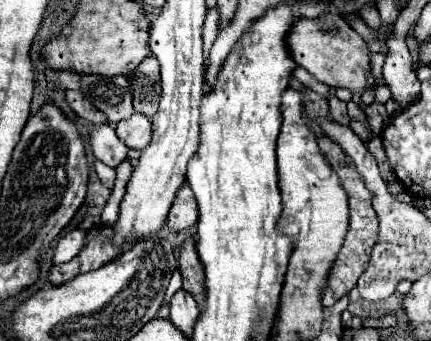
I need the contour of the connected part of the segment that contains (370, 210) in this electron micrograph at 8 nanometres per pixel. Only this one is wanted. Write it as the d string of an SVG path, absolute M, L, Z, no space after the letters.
M320 137L318 145L320 145L322 153L328 157L332 169L338 173L340 183L346 189L348 199L350 199L350 229L348 229L346 241L344 241L344 245L340 249L340 257L336 259L336 263L334 263L334 267L330 271L328 287L322 293L322 303L328 307L334 301L338 301L340 297L348 295L356 287L358 277L366 271L372 247L378 241L378 215L374 213L374 207L372 207L372 193L366 189L362 177L358 177L358 171L354 169L354 161L350 161L350 157L346 157L346 153L342 153L342 149L338 149L338 145L334 145L334 141L330 141L328 137Z

